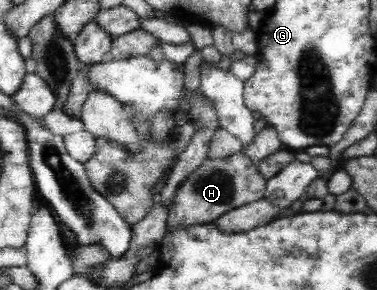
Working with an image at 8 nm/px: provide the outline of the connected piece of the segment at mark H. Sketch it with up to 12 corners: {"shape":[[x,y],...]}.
{"shape":[[243,154],[203,158],[175,190],[166,230],[264,198]]}

